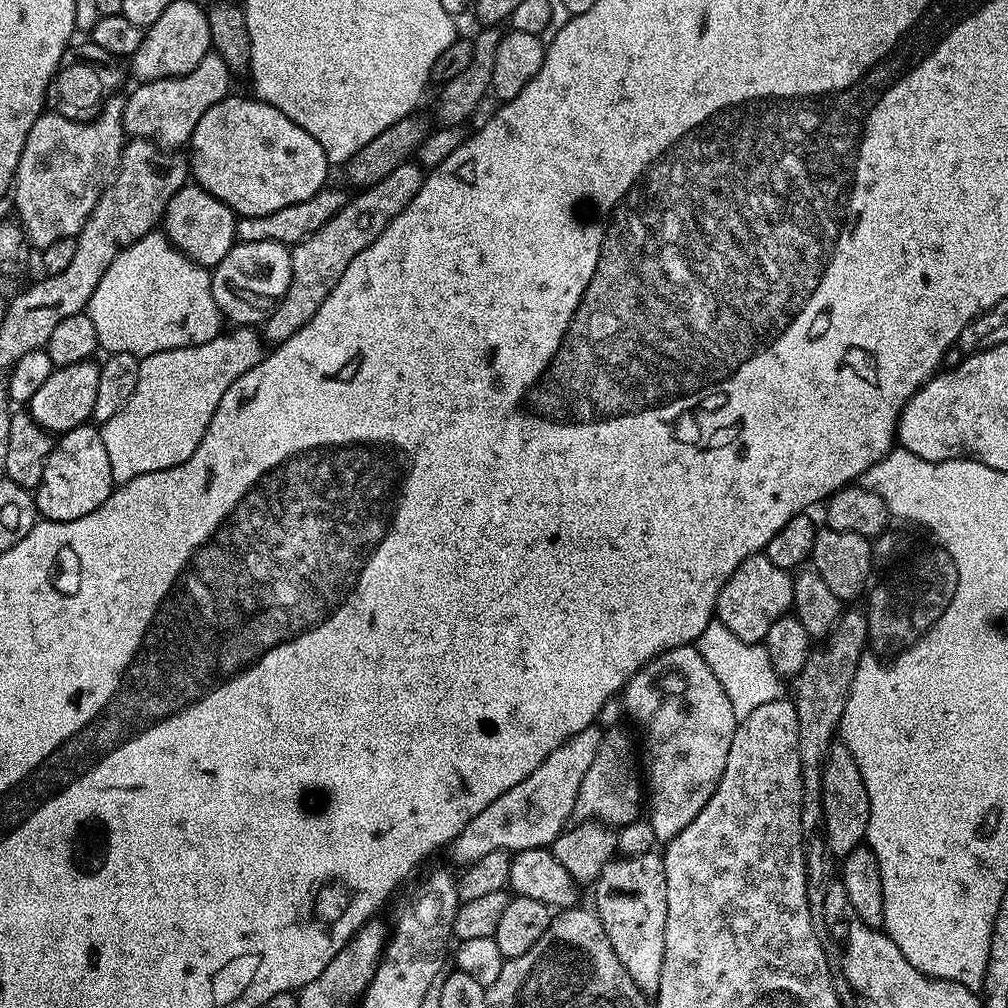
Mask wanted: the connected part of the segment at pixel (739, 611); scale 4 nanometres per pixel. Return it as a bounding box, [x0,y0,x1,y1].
[715,554,792,644]

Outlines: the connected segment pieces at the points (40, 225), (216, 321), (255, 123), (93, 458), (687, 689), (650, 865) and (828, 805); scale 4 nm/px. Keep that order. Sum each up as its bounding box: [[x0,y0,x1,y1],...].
[[10,95,126,250],[86,230,222,358],[191,96,330,217],[34,423,113,522],[622,644,737,842],[594,851,666,997],[820,742,870,858]]

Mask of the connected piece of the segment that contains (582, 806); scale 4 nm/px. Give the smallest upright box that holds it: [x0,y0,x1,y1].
[575,728,642,826]

